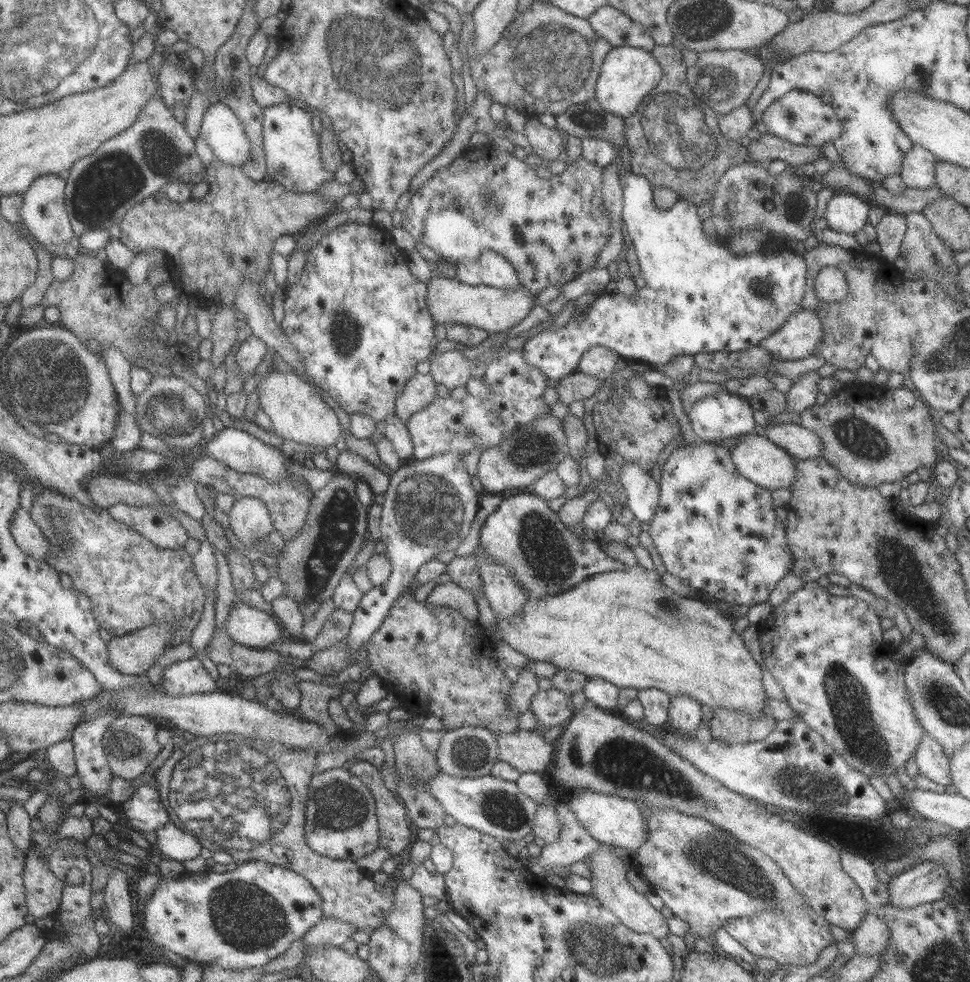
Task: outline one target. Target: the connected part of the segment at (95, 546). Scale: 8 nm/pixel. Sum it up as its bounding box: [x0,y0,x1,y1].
[29,487,205,648]

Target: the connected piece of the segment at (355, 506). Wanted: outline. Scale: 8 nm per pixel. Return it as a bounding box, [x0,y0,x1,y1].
[277,470,369,623]

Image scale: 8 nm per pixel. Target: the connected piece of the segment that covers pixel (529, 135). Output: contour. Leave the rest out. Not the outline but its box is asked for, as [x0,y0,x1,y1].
[523,117,564,165]

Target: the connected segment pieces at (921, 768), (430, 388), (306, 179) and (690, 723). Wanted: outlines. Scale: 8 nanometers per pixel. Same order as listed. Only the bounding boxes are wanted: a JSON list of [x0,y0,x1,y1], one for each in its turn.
[[913,730,951,787],[394,373,436,421],[262,104,333,193],[667,693,701,735]]

